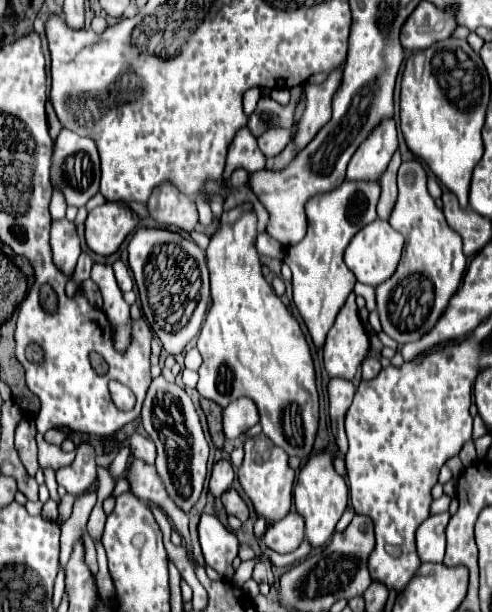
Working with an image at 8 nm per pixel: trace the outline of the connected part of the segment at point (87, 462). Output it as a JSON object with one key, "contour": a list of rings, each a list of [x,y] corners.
{"contour":[[[81,445],[77,449],[77,457],[69,467],[61,467],[57,471],[57,483],[67,489],[67,493],[81,497],[91,483],[95,481],[95,457],[89,445]]]}

